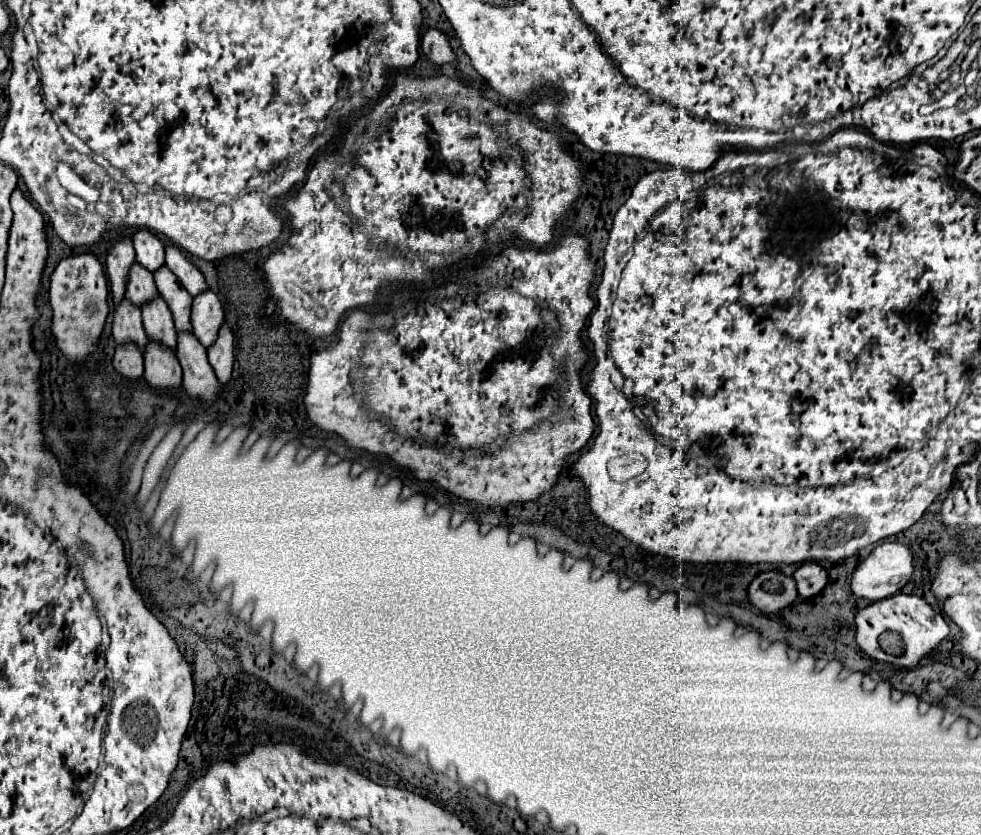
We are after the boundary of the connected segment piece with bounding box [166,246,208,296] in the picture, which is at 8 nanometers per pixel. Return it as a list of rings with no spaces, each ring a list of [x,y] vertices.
[[[168,246],[166,248],[166,266],[176,274],[176,278],[180,280],[180,284],[194,296],[194,294],[200,294],[202,290],[208,290],[208,284],[202,276],[202,272],[190,264],[182,252],[174,246]]]

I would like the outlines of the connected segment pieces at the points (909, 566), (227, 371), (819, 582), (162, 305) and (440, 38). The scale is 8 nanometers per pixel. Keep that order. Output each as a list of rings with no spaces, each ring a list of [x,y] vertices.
[[[880,544],[864,562],[858,564],[856,572],[852,574],[852,592],[860,598],[868,600],[882,600],[886,596],[898,594],[912,578],[914,572],[914,558],[912,550],[902,544]]]
[[[224,324],[220,328],[220,334],[218,334],[214,346],[208,350],[208,360],[216,372],[218,382],[226,384],[230,380],[232,366],[234,366],[234,336],[232,336],[228,324]]]
[[[806,562],[794,572],[798,592],[802,598],[816,596],[828,584],[828,572],[818,562]]]
[[[158,296],[156,300],[142,306],[142,320],[144,330],[148,338],[154,338],[154,342],[162,342],[164,346],[170,346],[170,350],[176,350],[176,328],[170,314],[170,308],[166,302]]]
[[[430,30],[424,34],[422,38],[422,52],[426,54],[426,58],[436,64],[436,66],[444,66],[444,64],[450,64],[456,56],[446,40],[446,36],[438,30]]]

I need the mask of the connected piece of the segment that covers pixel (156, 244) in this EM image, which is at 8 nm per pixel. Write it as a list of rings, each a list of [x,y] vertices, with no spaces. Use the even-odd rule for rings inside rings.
[[[138,230],[132,242],[136,248],[136,262],[140,266],[146,266],[150,272],[158,270],[158,266],[164,266],[164,244],[154,234],[148,230]]]

